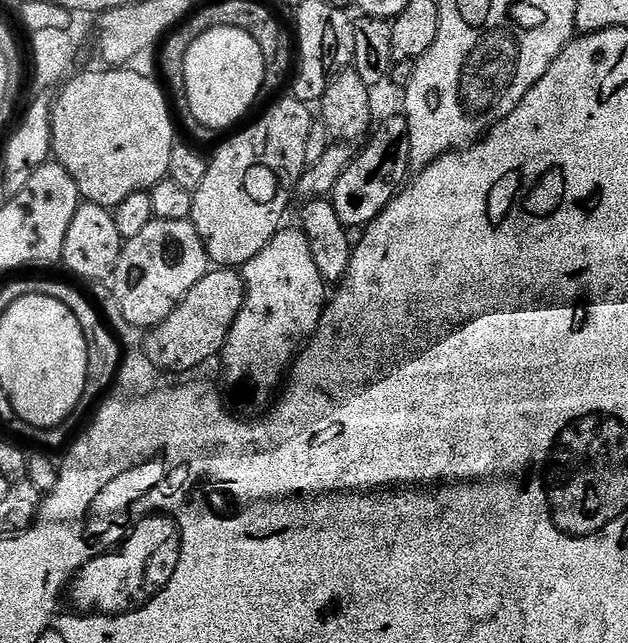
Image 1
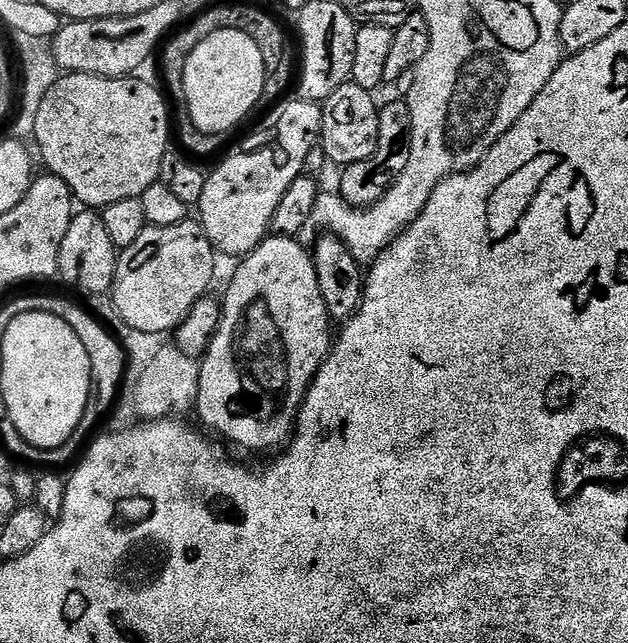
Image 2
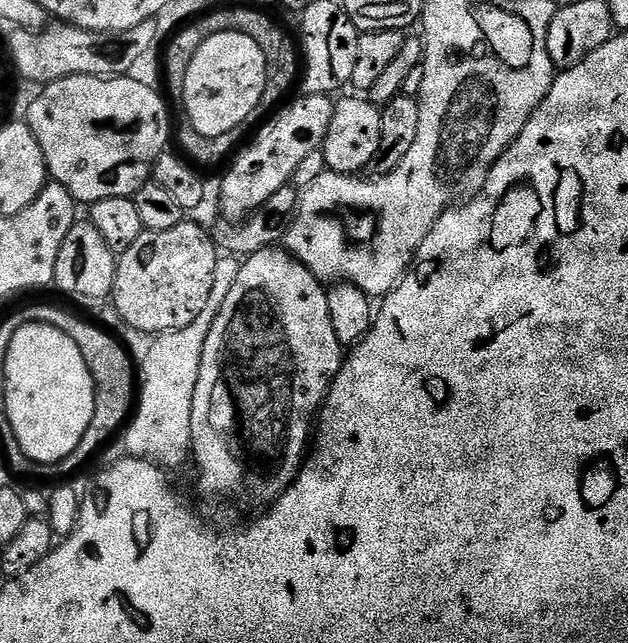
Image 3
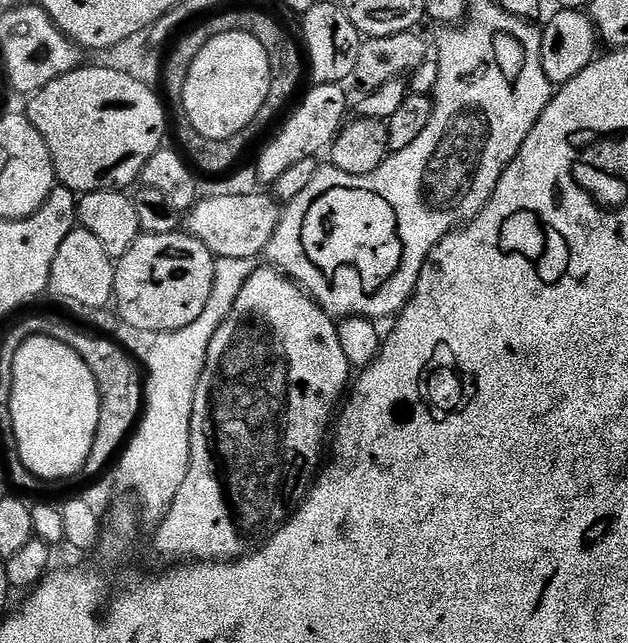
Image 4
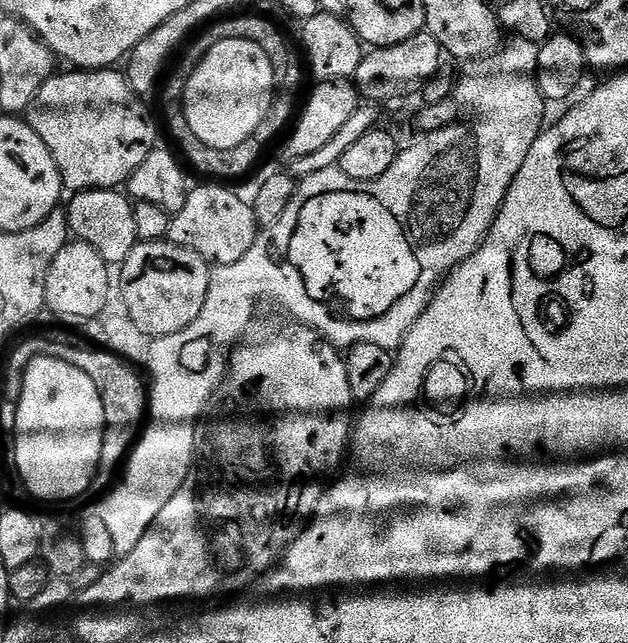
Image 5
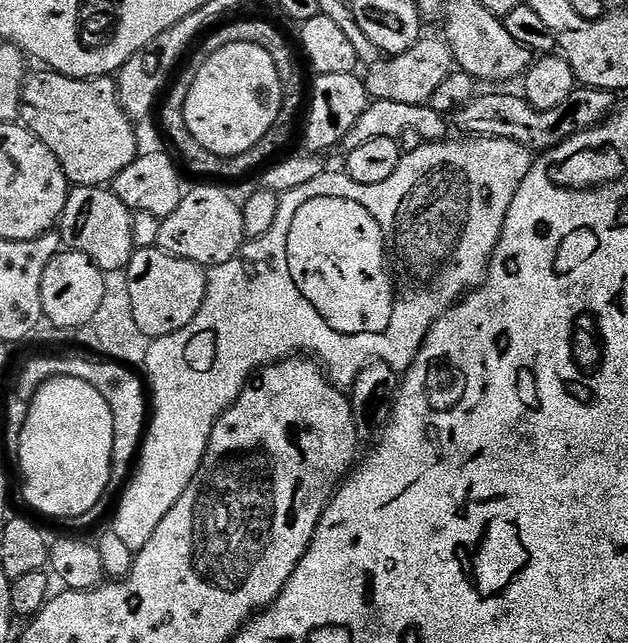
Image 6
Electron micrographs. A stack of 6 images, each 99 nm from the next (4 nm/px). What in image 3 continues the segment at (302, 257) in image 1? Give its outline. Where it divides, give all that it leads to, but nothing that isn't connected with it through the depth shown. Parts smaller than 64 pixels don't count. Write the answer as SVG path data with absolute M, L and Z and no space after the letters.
M273 246L271 248L263 248L258 250L254 255L247 257L241 263L238 270L238 278L234 278L234 286L230 286L230 294L226 294L226 302L222 302L222 310L218 310L218 318L214 318L214 322L208 331L208 337L204 343L202 350L202 366L198 370L198 386L194 386L194 402L190 406L192 414L192 446L190 449L191 459L196 459L196 468L200 471L200 492L204 496L225 496L228 500L237 500L244 508L260 508L256 510L264 510L269 506L275 504L276 499L286 491L292 481L295 480L297 473L306 459L306 453L310 448L310 433L314 428L314 421L317 419L318 413L323 405L324 400L328 397L328 391L332 385L332 379L340 373L340 366L344 362L346 352L345 349L338 342L338 334L334 334L334 322L330 322L330 302L328 301L328 288L317 278L317 276L310 271L310 269L297 260L291 252L285 250L280 246Z

